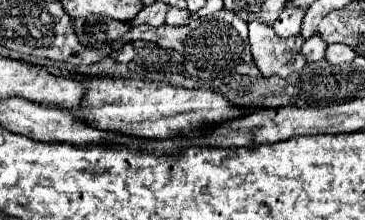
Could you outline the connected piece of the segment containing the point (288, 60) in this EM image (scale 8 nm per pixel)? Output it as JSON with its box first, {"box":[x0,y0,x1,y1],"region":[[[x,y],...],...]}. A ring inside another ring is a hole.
{"box":[248,21,304,77],"region":[[[250,21],[248,29],[252,57],[264,77],[288,77],[290,73],[300,71],[304,67],[304,57],[300,55],[304,39],[300,35],[282,39],[274,33],[272,27],[260,21]]]}

